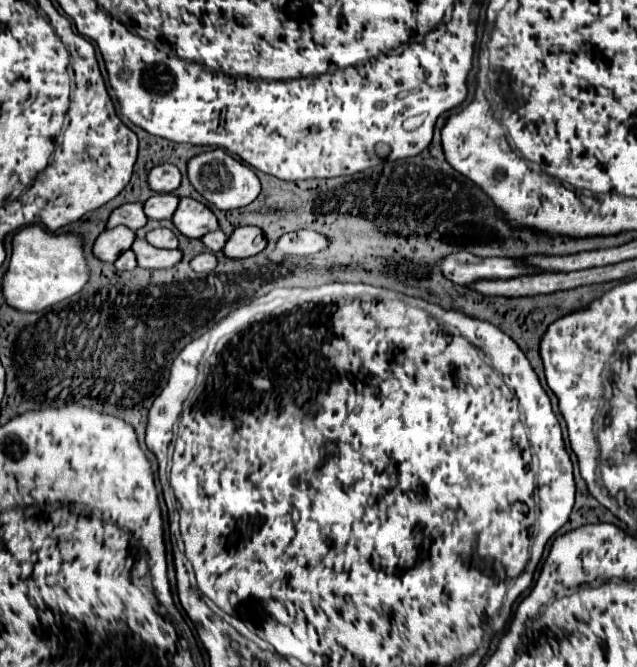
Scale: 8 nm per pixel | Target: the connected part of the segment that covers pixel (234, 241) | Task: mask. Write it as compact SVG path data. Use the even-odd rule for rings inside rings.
M242 226L232 232L224 246L224 254L230 258L248 258L256 256L266 248L264 232L256 226Z

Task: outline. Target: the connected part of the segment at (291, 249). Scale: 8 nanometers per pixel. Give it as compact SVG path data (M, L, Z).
M296 230L296 232L288 232L278 240L278 250L284 254L298 254L298 256L308 256L308 254L316 254L322 252L330 246L328 236L322 236L318 232L312 230Z

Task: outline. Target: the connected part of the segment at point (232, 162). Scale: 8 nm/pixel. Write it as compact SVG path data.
M220 148L194 156L188 162L188 178L190 178L192 186L210 204L214 204L220 210L234 210L234 208L248 206L260 194L260 180L258 180L258 176L244 162L236 160L234 156L230 156L228 152L224 152Z

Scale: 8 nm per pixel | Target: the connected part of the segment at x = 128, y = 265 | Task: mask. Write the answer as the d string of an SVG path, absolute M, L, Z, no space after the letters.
M132 250L120 254L120 258L114 262L114 266L116 266L118 270L134 270L134 268L138 266L138 262L136 262L136 254L134 254Z

